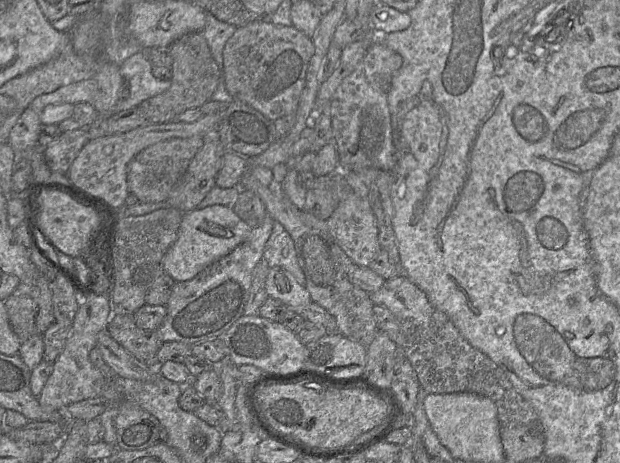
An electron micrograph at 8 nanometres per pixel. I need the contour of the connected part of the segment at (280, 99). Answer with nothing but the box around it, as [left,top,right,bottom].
[223,18,314,121]

